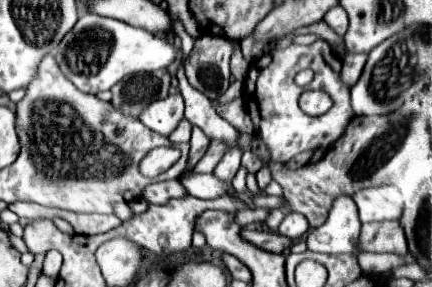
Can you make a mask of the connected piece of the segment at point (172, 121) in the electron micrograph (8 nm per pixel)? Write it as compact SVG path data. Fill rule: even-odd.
M169 94L163 100L147 104L141 110L139 120L147 128L151 128L163 136L169 136L175 130L175 126L183 120L183 96L181 94Z

